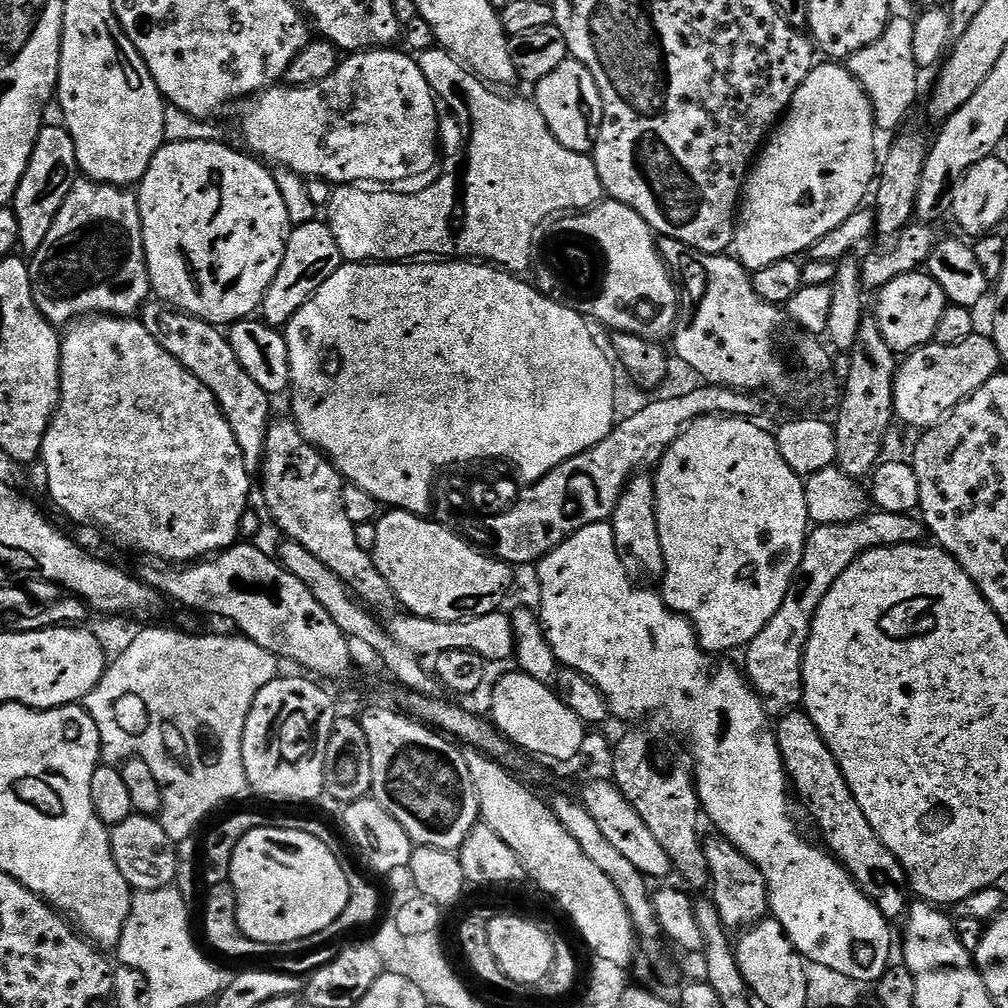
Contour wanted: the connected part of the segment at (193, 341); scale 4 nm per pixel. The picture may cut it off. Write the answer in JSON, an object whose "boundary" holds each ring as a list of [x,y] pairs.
{"boundary":[[[159,298],[145,303],[138,319],[146,326],[150,338],[154,338],[154,342],[158,342],[166,354],[173,356],[183,368],[194,374],[194,378],[198,378],[198,382],[202,382],[202,386],[206,386],[206,390],[210,390],[210,394],[214,394],[230,430],[234,430],[244,465],[248,467],[249,473],[259,473],[264,459],[268,426],[274,419],[273,401],[268,392],[262,390],[262,386],[258,386],[258,382],[254,382],[246,370],[242,370],[242,362],[238,362],[227,335],[217,325],[208,324],[189,312],[181,312],[179,308]]]}

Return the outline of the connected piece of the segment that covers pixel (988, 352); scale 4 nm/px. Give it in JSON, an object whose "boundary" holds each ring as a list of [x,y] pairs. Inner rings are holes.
{"boundary":[[[973,335],[966,338],[966,342],[958,342],[954,346],[929,342],[907,353],[897,367],[894,382],[895,419],[919,430],[934,428],[954,410],[954,406],[972,396],[974,390],[981,388],[1001,368],[1000,355],[990,337]]]}

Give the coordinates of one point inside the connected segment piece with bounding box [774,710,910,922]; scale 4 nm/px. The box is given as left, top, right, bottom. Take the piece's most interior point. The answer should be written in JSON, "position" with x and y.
{"position":[810,766]}

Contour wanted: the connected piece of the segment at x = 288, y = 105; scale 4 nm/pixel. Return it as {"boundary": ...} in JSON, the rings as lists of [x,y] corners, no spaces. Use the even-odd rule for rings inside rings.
{"boundary":[[[389,46],[354,52],[345,55],[330,75],[312,84],[265,88],[258,98],[249,103],[253,104],[249,106],[248,113],[240,124],[244,140],[248,143],[247,151],[259,154],[276,168],[289,168],[299,176],[313,181],[329,180],[332,186],[359,185],[361,182],[372,186],[396,186],[388,184],[426,175],[438,164],[438,101],[432,87],[426,82],[426,74],[422,74],[415,59],[407,51],[395,52],[396,50]]]}

